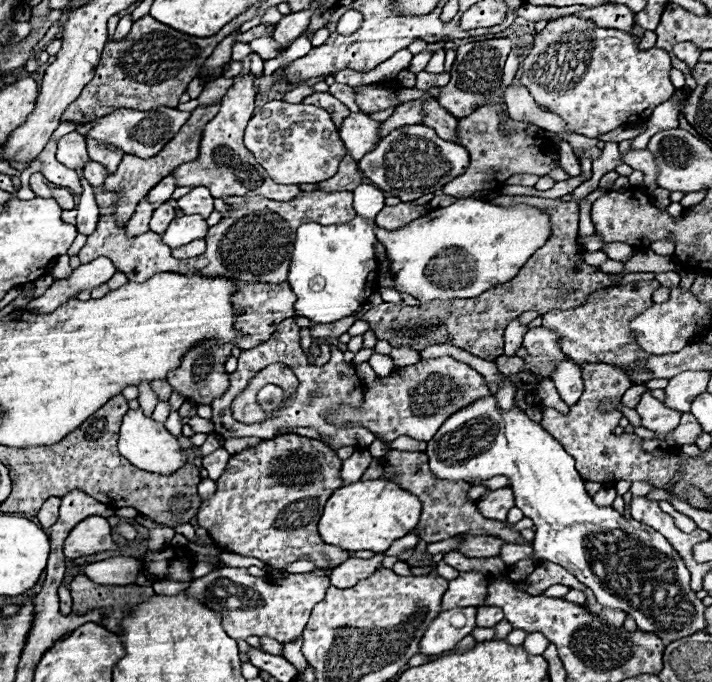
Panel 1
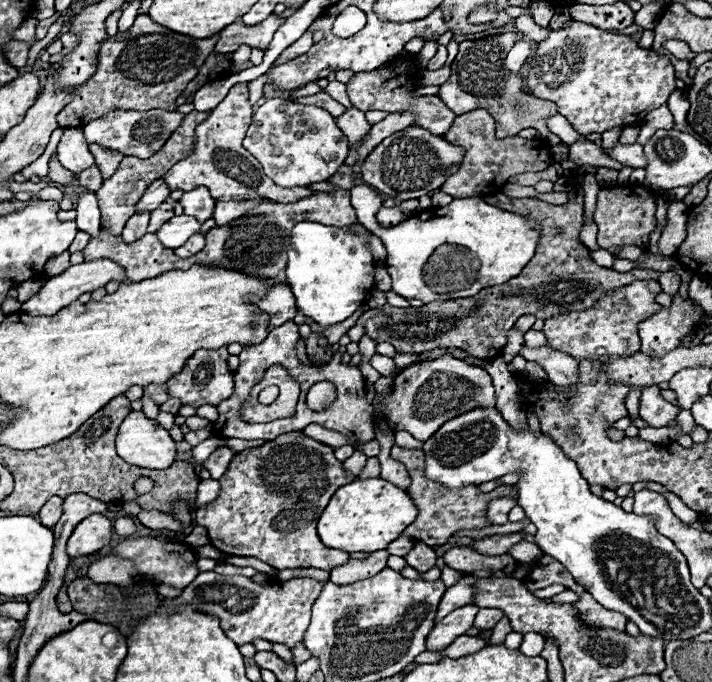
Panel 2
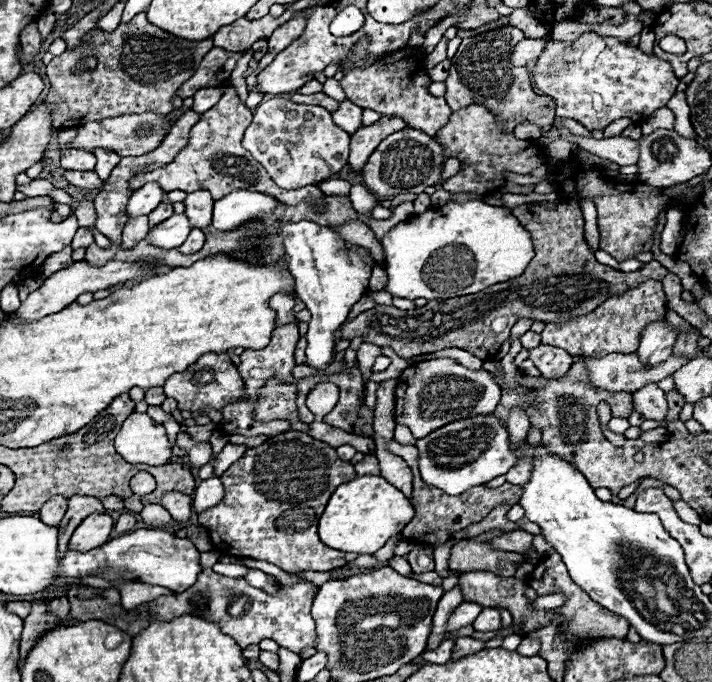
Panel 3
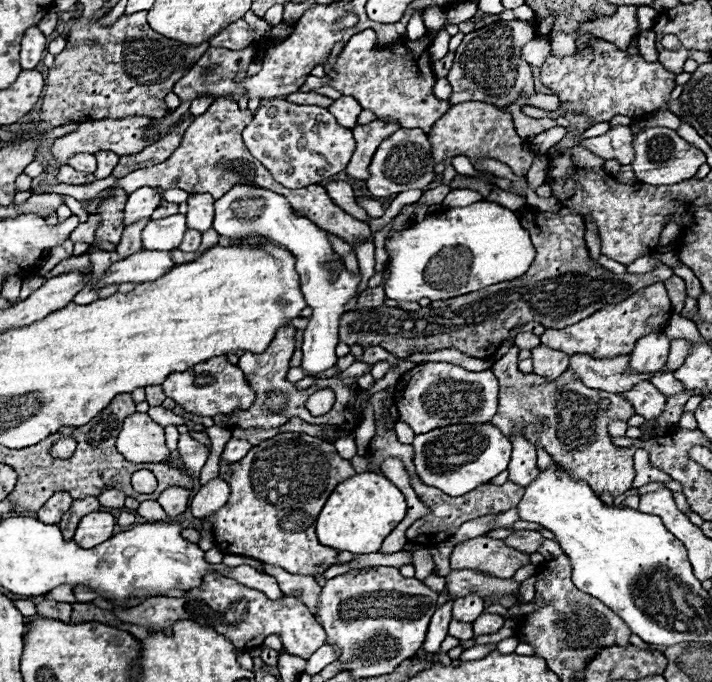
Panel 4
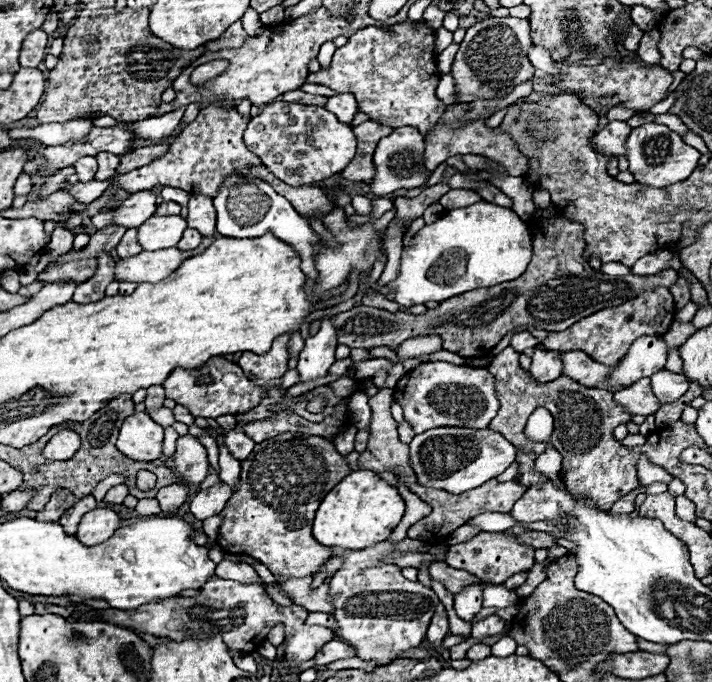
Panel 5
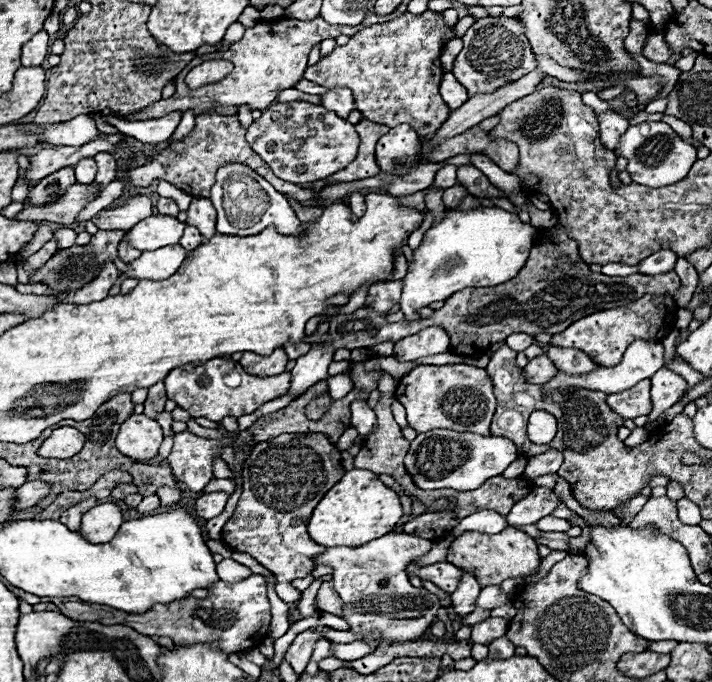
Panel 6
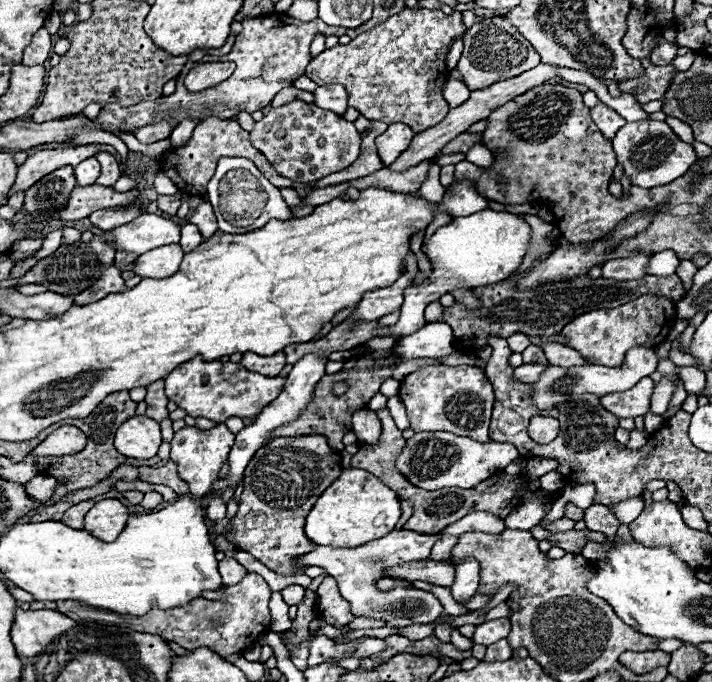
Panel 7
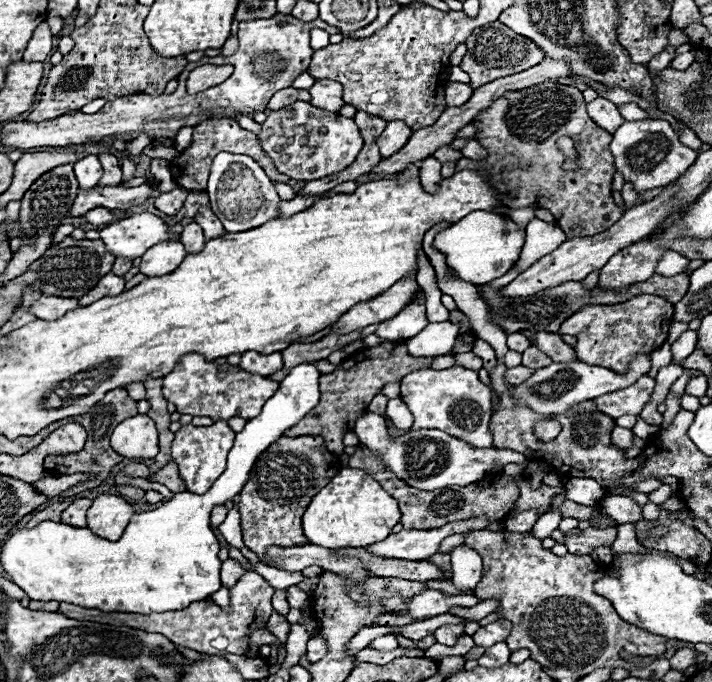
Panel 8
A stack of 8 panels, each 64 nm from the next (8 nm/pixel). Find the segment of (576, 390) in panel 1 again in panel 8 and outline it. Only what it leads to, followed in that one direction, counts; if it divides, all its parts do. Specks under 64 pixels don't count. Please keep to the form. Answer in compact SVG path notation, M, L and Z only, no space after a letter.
M528 366L508 368L508 372L506 372L506 380L518 380L518 384L522 384L524 380L528 380L528 376L532 376L532 372L536 372L536 368L528 368Z

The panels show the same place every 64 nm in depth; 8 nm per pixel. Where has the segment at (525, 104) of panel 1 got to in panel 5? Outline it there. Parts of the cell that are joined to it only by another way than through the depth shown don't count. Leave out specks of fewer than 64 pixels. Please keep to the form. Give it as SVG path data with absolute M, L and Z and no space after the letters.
M610 122L600 134L596 134L592 138L592 146L596 152L604 152L606 156L624 156L626 158L626 140L628 140L628 132L632 128L626 122Z

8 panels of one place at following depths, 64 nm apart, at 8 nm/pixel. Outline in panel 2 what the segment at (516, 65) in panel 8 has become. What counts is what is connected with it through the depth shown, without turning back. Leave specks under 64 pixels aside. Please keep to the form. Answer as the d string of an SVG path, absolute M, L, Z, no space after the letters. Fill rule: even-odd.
M498 34L498 36L488 36L488 38L480 38L480 40L468 40L460 44L460 52L456 56L456 60L452 62L452 76L448 78L446 84L440 86L438 96L444 100L444 104L458 116L476 108L486 108L488 112L492 112L492 116L496 118L498 128L504 128L504 136L516 136L520 130L524 128L538 128L540 136L544 140L550 140L550 144L560 144L562 140L558 136L554 136L546 124L542 122L548 116L556 114L556 106L552 102L546 100L538 100L534 96L530 96L524 88L524 80L520 74L508 74L504 60L506 54L512 50L512 46L518 42L518 34ZM522 100L524 106L512 106L512 102Z

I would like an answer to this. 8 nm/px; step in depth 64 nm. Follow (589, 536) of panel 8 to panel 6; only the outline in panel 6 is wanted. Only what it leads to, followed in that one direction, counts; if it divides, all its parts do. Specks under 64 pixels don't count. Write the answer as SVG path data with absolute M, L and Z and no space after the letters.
M542 532L540 538L534 538L536 544L544 544L550 550L568 550L568 536L564 532Z

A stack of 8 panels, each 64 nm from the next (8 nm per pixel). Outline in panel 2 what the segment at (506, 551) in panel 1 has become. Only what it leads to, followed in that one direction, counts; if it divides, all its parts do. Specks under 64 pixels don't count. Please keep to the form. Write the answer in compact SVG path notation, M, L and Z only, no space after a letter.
M522 540L520 544L514 544L512 546L512 552L508 552L508 554L516 562L536 562L542 556L540 548L536 544L532 544L532 542L526 542L526 540Z

